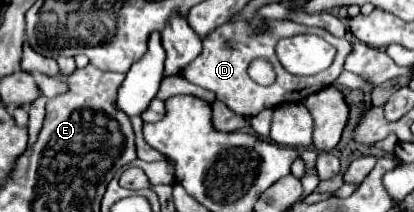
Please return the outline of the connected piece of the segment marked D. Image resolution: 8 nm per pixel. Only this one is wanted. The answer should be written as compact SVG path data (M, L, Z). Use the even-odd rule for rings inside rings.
M235 21L235 23L225 23L225 25L217 27L213 33L209 33L203 39L201 55L193 63L189 63L189 67L185 67L185 71L181 73L187 81L215 91L219 101L223 101L225 105L229 105L229 109L233 109L235 113L245 115L245 117L255 117L255 113L259 113L261 109L277 107L279 103L285 103L285 101L299 103L307 95L329 87L343 71L345 57L351 51L351 43L347 39L333 37L327 29L321 29L321 27L307 27L307 25L299 25L293 21L275 21L273 27L263 33L255 33L255 27L257 27L255 21ZM297 33L321 33L321 37L333 37L333 47L337 47L337 57L335 57L333 67L329 67L325 73L319 73L313 77L293 77L291 73L287 73L275 55L275 45L279 39L293 37ZM257 57L269 59L277 71L277 81L271 87L261 87L247 75L249 63Z

